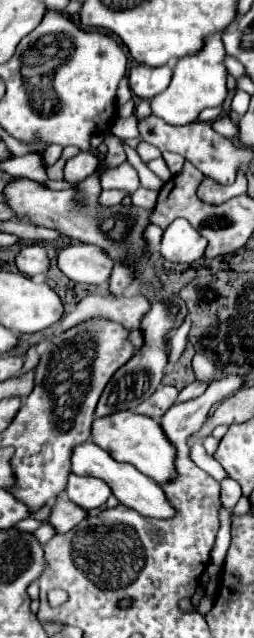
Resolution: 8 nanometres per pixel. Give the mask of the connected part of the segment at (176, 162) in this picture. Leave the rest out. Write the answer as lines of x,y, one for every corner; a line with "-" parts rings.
164,152
164,160
166,160
166,164
168,164
168,168
170,168
172,174
178,174
182,170
182,164
186,162
184,156
174,154
174,152

